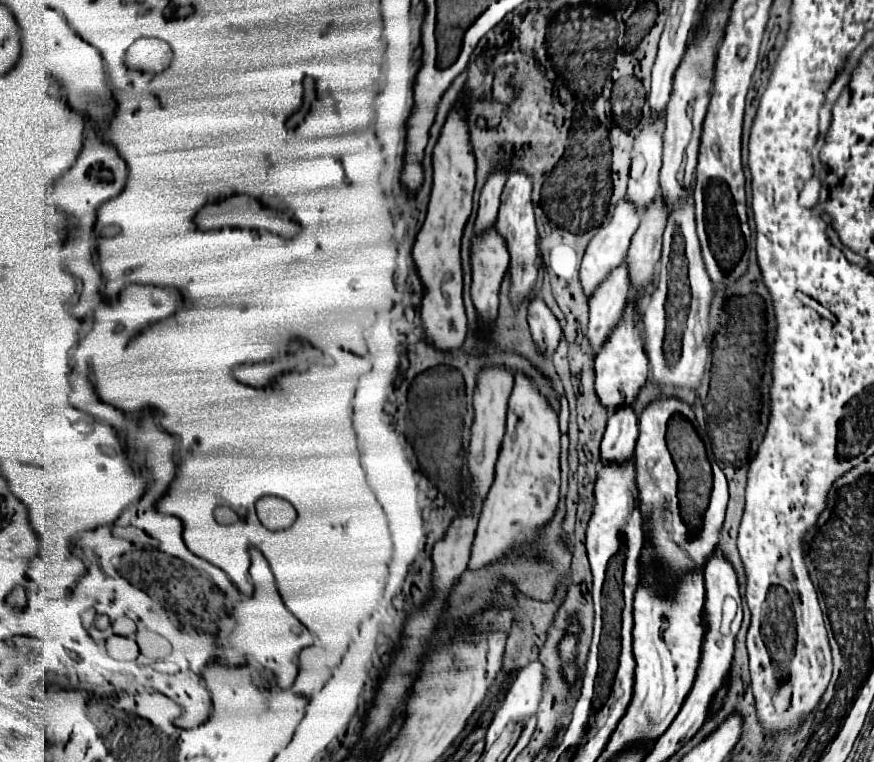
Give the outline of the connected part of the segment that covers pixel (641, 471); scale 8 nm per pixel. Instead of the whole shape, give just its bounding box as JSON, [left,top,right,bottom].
[636,397,728,569]

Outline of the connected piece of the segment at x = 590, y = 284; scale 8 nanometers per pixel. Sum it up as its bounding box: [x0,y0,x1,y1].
[580,197,640,295]

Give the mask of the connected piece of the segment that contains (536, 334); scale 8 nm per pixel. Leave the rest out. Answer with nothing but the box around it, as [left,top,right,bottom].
[528,299,562,357]

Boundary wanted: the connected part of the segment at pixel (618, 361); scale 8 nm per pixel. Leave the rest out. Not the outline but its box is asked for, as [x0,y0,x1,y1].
[596,297,648,411]

